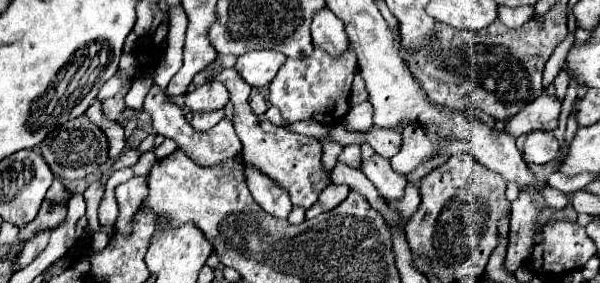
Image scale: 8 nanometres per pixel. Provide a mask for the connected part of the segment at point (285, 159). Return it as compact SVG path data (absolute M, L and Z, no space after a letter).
M211 66L195 76L195 86L201 86L203 82L211 82L211 80L217 80L227 86L227 90L231 94L231 102L235 104L233 124L235 124L235 132L239 134L239 140L243 144L245 162L249 162L251 166L255 166L257 170L267 174L271 180L275 180L283 190L287 190L291 196L291 202L295 206L301 206L305 210L311 208L317 202L319 194L325 190L325 186L331 184L331 176L323 168L323 160L321 160L321 156L323 156L321 142L317 138L293 134L281 126L271 124L267 118L255 116L247 104L251 86L247 86L247 82L243 82L243 78L239 78L239 74L235 74L235 68L221 68L213 76L209 74L209 70L211 70Z

